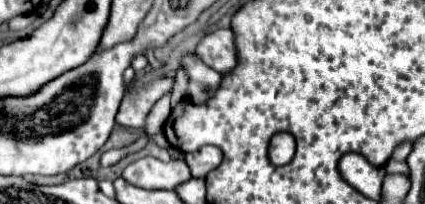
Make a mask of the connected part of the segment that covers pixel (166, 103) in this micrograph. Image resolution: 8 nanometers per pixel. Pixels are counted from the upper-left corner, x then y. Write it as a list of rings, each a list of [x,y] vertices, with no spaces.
[[[166,94],[151,109],[146,118],[145,131],[148,135],[163,130],[163,126],[171,113],[171,94]]]

